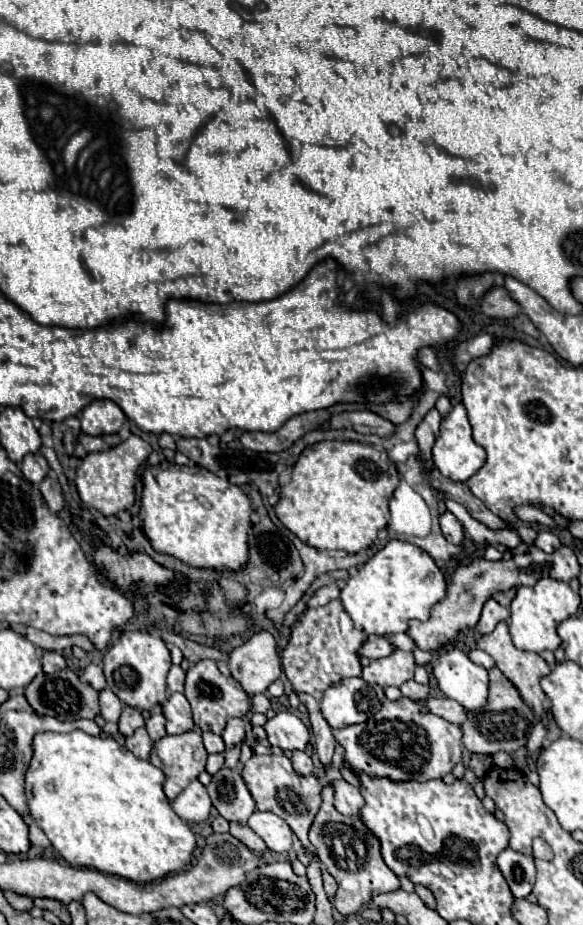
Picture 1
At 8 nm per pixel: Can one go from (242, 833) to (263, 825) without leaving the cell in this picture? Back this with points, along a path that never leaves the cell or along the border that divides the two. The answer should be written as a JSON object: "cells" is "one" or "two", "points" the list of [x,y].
{"cells":"two","points":[[246,825],[263,839],[271,854]]}

